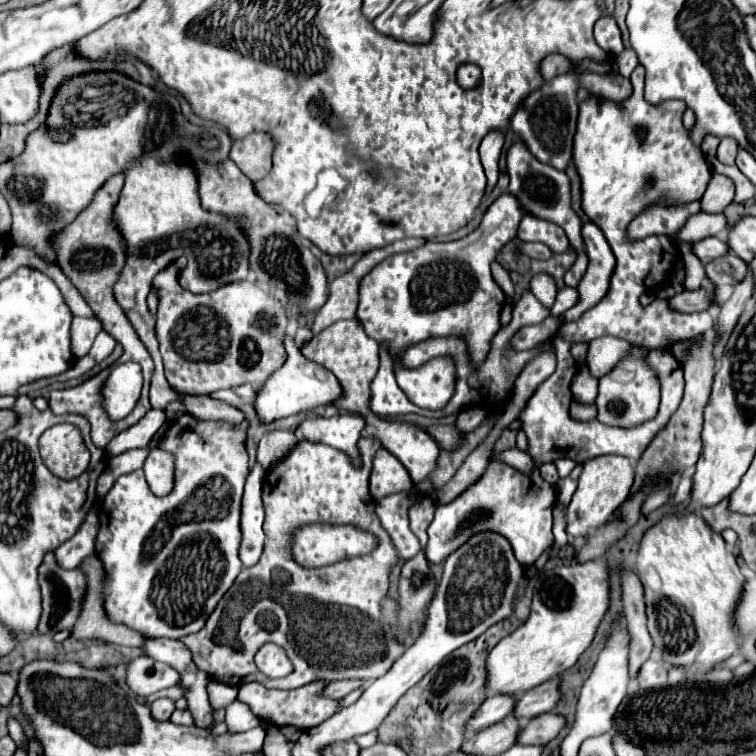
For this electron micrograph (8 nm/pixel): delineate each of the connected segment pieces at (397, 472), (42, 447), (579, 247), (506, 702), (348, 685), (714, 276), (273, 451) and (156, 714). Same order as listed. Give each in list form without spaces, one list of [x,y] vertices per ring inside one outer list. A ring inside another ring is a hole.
[[[381,448],[373,460],[373,472],[369,480],[371,496],[375,500],[381,500],[389,494],[409,488],[413,488],[413,480],[405,470],[405,466],[393,454],[389,454],[389,450]]]
[[[61,423],[45,430],[39,440],[39,452],[45,466],[63,480],[77,478],[87,470],[89,450],[73,424]]]
[[[515,142],[509,152],[507,152],[507,170],[511,176],[511,184],[509,184],[509,192],[519,198],[521,206],[535,218],[541,220],[549,220],[557,226],[561,226],[571,242],[571,246],[577,250],[579,258],[577,262],[567,270],[565,274],[565,284],[567,286],[577,286],[587,270],[587,256],[583,252],[583,236],[581,236],[581,228],[583,222],[579,218],[579,214],[571,208],[571,180],[565,172],[555,170],[549,164],[541,164],[537,162],[537,158],[533,158],[533,154],[529,154],[529,148],[525,146],[525,142]]]
[[[497,694],[497,696],[489,696],[481,708],[473,714],[473,718],[467,724],[467,730],[475,732],[481,728],[487,728],[499,720],[503,720],[505,716],[509,716],[513,712],[513,702],[515,698],[509,694]]]
[[[339,680],[339,682],[331,682],[327,688],[325,688],[325,696],[329,698],[345,698],[349,692],[357,690],[357,688],[363,688],[365,682],[363,680]]]
[[[727,252],[725,256],[709,262],[705,272],[713,280],[715,286],[723,286],[723,284],[737,286],[737,282],[741,282],[741,278],[745,278],[747,268],[749,266],[745,260],[737,258],[737,254],[733,254],[733,252]]]
[[[269,430],[259,440],[257,460],[265,468],[269,468],[275,462],[279,462],[283,456],[287,456],[293,444],[297,444],[297,438],[291,430]]]
[[[159,698],[151,704],[151,716],[157,722],[167,722],[169,716],[173,714],[173,710],[175,710],[175,702],[169,700],[169,698]]]

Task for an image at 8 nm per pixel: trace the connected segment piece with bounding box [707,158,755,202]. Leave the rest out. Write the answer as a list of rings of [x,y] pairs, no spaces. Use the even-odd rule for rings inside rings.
[[[707,158],[707,160],[709,160],[709,166],[713,172],[725,174],[735,182],[735,188],[737,188],[735,202],[745,202],[755,196],[755,186],[745,178],[745,174],[741,174],[741,170],[737,170],[737,166],[725,166],[725,164],[717,162],[717,158]]]

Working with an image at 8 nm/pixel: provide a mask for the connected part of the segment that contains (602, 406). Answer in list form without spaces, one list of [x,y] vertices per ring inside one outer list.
[[[633,346],[631,356],[619,362],[609,374],[599,378],[599,396],[595,400],[595,406],[599,410],[597,420],[601,420],[607,426],[621,426],[631,428],[645,420],[651,420],[657,414],[659,408],[659,382],[651,368],[645,364],[643,354],[647,354],[645,348]]]

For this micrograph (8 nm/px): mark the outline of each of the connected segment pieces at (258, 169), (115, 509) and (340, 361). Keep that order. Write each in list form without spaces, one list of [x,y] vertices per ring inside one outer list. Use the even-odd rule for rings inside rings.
[[[257,132],[233,142],[231,160],[237,162],[239,170],[253,182],[265,178],[273,164],[273,138]]]
[[[181,414],[177,420],[173,420],[163,434],[157,440],[157,448],[171,452],[173,454],[173,464],[175,464],[175,486],[173,490],[165,496],[165,498],[157,498],[149,489],[144,478],[142,469],[137,469],[127,475],[123,475],[113,484],[113,488],[107,492],[107,496],[103,498],[101,510],[99,510],[99,536],[97,536],[97,556],[103,562],[103,568],[107,572],[107,582],[105,582],[105,610],[107,616],[115,622],[121,622],[137,632],[141,632],[145,638],[181,638],[187,634],[197,632],[205,620],[209,618],[209,614],[215,610],[217,602],[221,600],[221,596],[231,588],[233,580],[239,576],[241,572],[241,558],[237,554],[239,546],[241,546],[241,496],[243,496],[243,484],[245,478],[249,474],[249,466],[247,466],[247,430],[249,430],[249,422],[243,420],[241,424],[233,424],[227,420],[197,420],[193,414]]]
[[[357,318],[341,320],[329,328],[321,330],[319,334],[313,336],[313,340],[309,344],[301,349],[301,352],[307,359],[325,366],[339,378],[339,382],[343,386],[343,396],[337,400],[337,406],[343,406],[353,413],[369,416],[371,420],[382,418],[369,409],[371,398],[369,385],[379,370],[379,344],[373,342],[373,338],[369,338],[365,334],[361,322]],[[367,362],[369,362],[369,366],[367,366]]]

